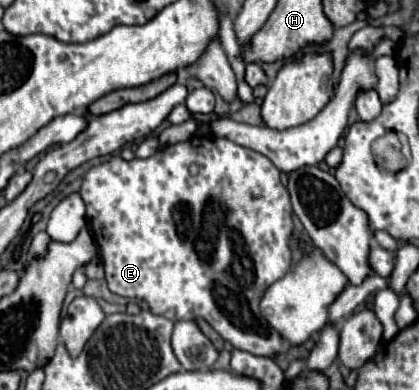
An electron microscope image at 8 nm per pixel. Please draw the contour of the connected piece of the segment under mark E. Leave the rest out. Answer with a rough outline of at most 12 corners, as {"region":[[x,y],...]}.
{"region":[[226,137],[120,155],[82,199],[112,293],[274,357],[274,163]]}

